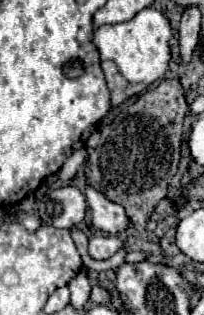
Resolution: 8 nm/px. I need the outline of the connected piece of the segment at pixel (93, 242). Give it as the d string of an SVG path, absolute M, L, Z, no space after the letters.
M94 235L90 239L88 253L90 253L92 259L108 259L108 257L112 257L122 247L124 247L124 241L120 237L116 237L116 235L108 235L108 237Z

